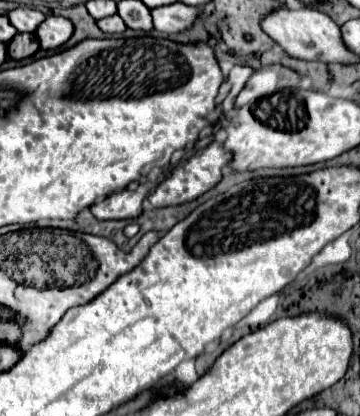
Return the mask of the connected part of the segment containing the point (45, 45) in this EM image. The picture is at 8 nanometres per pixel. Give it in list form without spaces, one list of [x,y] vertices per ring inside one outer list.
[[[46,17],[38,29],[36,29],[36,37],[38,37],[38,43],[42,49],[56,49],[60,47],[62,43],[66,43],[72,35],[72,23],[64,17]]]

